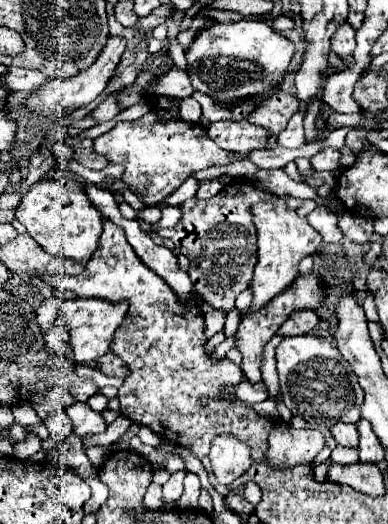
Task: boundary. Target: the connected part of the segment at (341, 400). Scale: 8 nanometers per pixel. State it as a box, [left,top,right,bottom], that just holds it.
[276,329,364,427]

